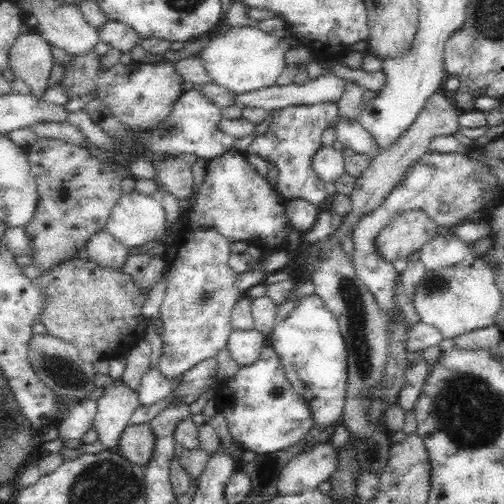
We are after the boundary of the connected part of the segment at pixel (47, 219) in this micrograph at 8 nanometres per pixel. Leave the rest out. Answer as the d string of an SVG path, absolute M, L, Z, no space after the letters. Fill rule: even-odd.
M38 137L35 144L26 147L25 154L37 184L38 200L32 220L23 229L33 248L31 264L40 268L40 272L48 273L58 264L74 259L76 252L86 246L92 234L105 230L110 213L123 193L120 188L123 175L110 169L110 164L101 162L85 148L60 139Z

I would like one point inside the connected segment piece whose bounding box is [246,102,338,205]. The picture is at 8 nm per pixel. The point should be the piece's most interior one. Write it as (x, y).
(293, 136)

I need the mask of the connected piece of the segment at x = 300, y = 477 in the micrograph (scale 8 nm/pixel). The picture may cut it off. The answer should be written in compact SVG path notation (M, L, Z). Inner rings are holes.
M330 440L309 446L291 458L279 472L276 480L279 494L300 494L304 490L314 490L329 480L337 464L337 449Z

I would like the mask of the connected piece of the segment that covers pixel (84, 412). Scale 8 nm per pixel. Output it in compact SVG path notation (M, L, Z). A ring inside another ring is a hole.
M84 398L68 411L69 413L58 422L58 438L61 442L80 441L93 427L97 415L97 402L92 398Z

